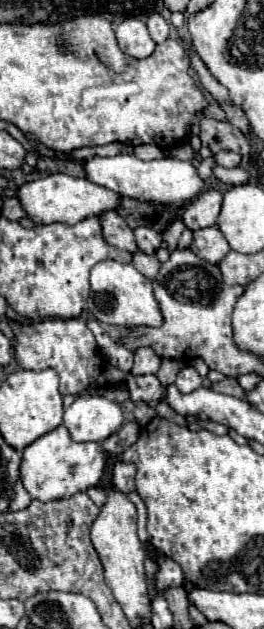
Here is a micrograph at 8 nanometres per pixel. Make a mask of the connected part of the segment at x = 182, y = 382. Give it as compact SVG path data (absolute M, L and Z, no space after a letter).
M188 365L188 367L184 367L184 369L178 373L176 387L178 387L182 393L192 393L194 389L202 387L202 377L196 373L196 369L194 369L192 365Z

